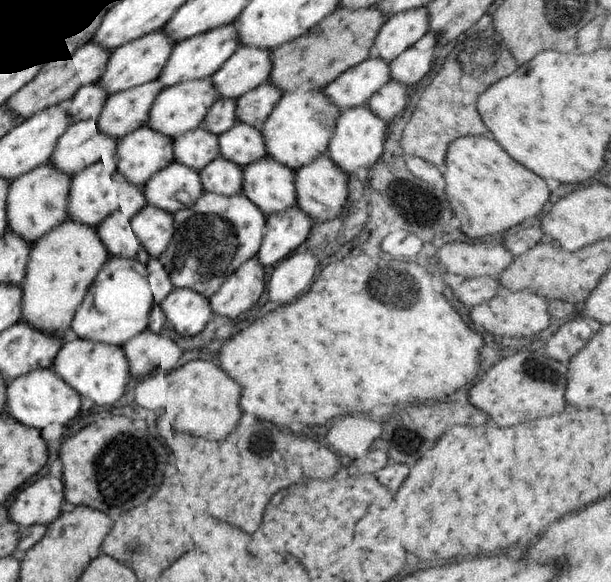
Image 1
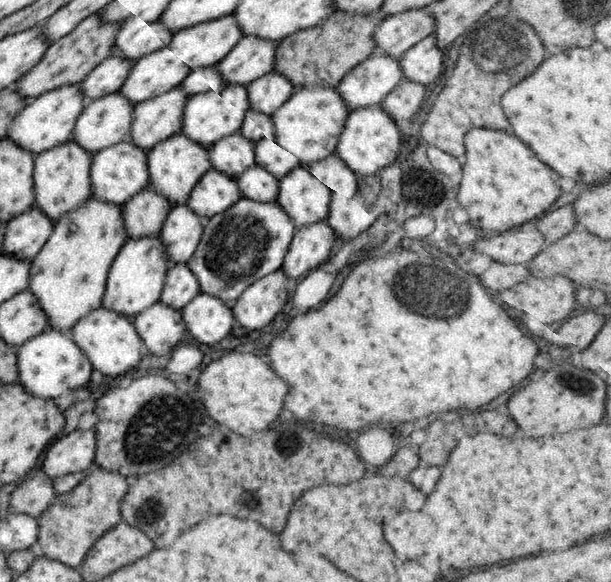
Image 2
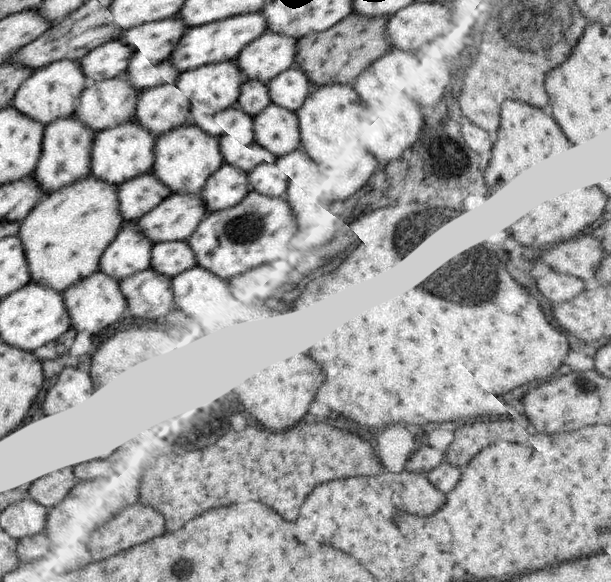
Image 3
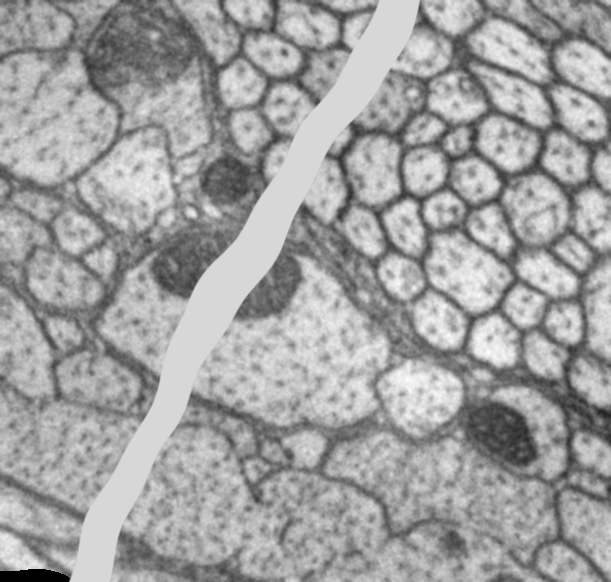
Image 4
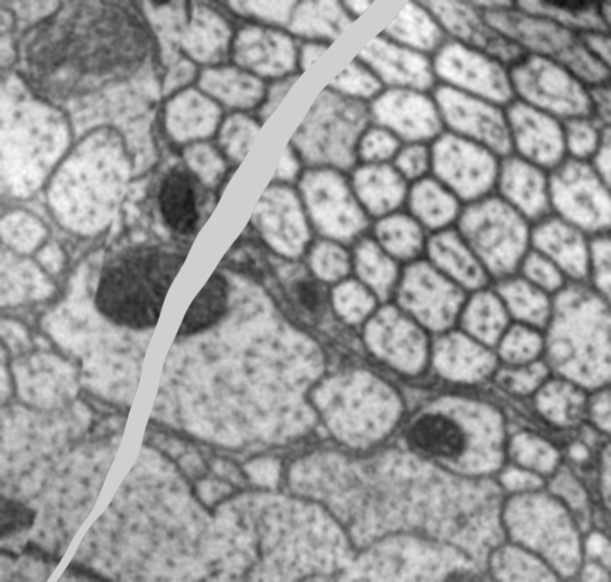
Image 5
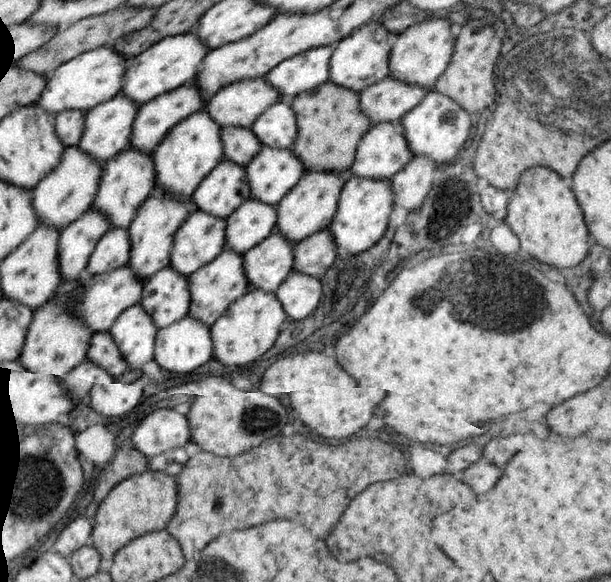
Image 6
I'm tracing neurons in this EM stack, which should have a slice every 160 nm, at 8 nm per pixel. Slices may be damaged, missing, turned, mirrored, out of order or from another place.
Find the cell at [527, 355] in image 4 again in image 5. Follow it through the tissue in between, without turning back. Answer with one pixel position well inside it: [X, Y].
[523, 382]

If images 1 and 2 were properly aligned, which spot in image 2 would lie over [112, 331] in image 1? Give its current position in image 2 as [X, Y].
[144, 292]

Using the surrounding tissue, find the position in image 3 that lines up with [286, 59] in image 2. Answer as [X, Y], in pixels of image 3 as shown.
[322, 43]

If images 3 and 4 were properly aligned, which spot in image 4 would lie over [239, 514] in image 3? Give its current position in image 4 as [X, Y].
[448, 531]

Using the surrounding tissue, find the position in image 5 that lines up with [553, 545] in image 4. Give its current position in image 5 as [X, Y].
[505, 544]

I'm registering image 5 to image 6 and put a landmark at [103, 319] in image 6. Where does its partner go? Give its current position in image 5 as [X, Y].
[555, 347]

